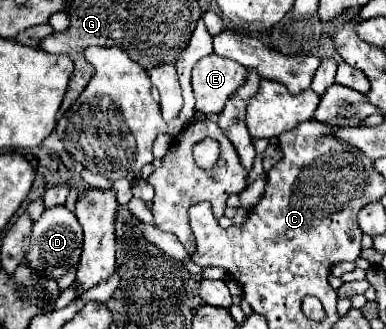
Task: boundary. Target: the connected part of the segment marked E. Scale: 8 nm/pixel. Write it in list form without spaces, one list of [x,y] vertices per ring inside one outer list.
[[[210,53],[202,57],[192,69],[192,89],[196,97],[196,109],[204,115],[220,113],[226,101],[236,93],[248,77],[248,69],[240,63]]]

